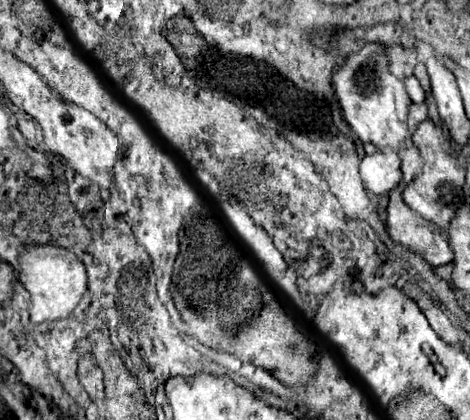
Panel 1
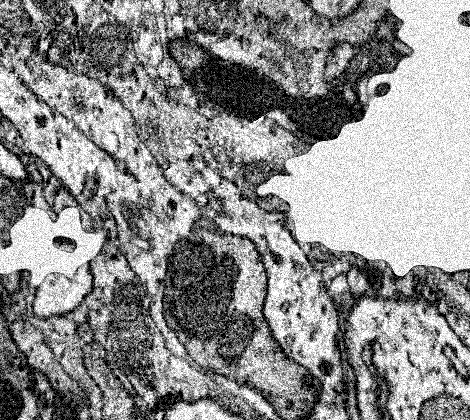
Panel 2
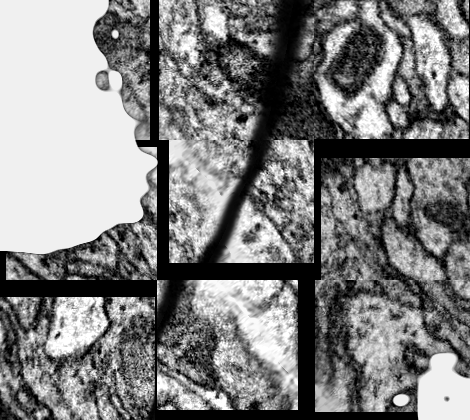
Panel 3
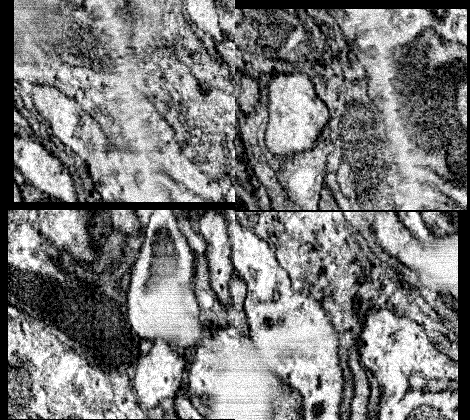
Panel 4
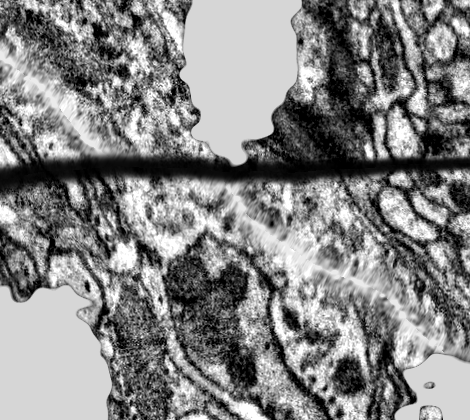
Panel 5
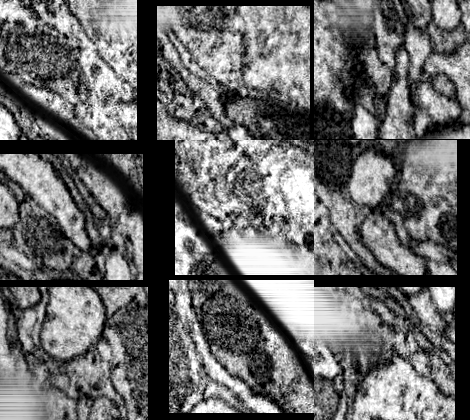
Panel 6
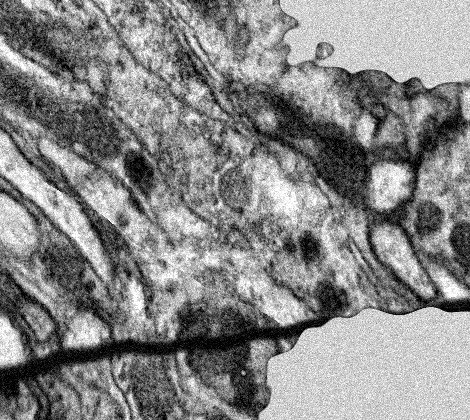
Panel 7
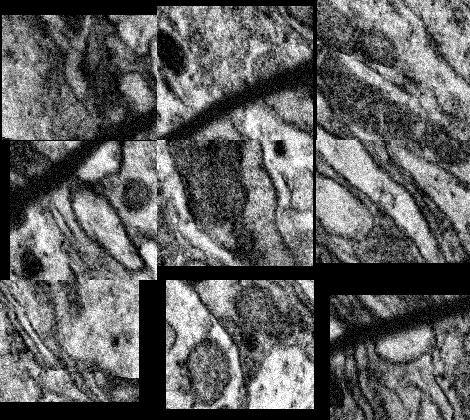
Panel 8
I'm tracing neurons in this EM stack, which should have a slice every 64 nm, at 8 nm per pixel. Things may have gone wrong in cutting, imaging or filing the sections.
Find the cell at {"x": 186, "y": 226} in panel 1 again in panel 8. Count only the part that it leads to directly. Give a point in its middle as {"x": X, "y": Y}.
{"x": 221, "y": 158}

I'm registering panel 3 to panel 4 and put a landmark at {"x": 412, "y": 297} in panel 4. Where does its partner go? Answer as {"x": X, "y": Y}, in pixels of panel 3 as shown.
{"x": 410, "y": 287}

